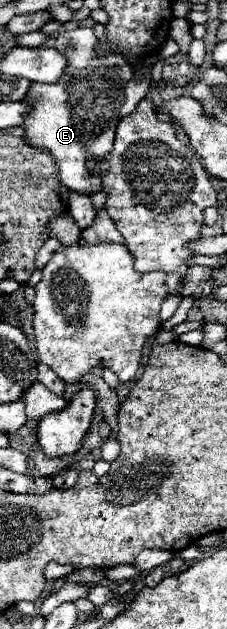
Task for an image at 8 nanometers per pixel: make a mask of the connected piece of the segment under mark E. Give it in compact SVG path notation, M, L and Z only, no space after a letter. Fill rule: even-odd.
M75 28L61 34L55 42L55 48L67 58L67 72L57 84L31 84L27 98L33 100L33 110L25 118L25 140L37 150L45 150L53 156L55 166L59 170L59 180L73 192L93 194L101 190L101 180L105 172L109 172L107 156L113 150L115 128L121 120L121 106L123 106L123 90L125 84L133 76L133 66L117 54L99 54L97 52L97 36L93 28Z

